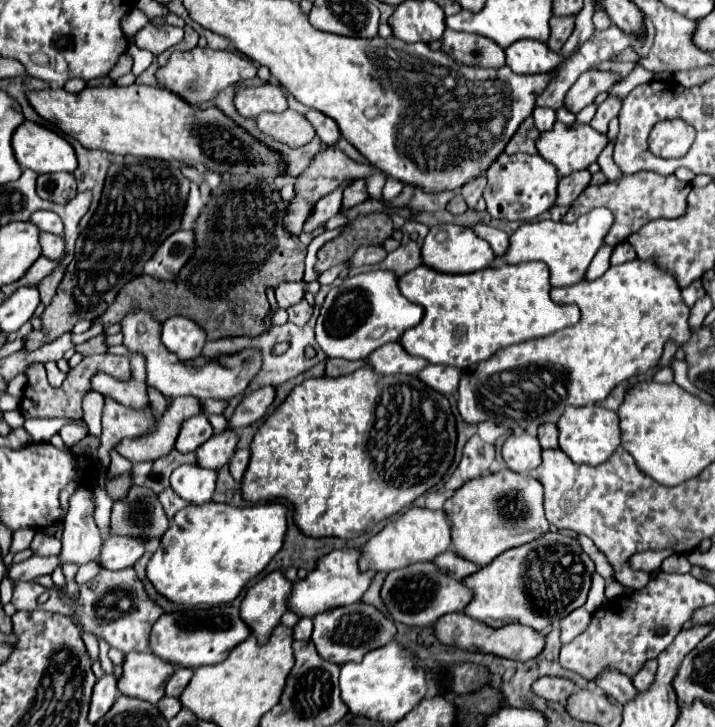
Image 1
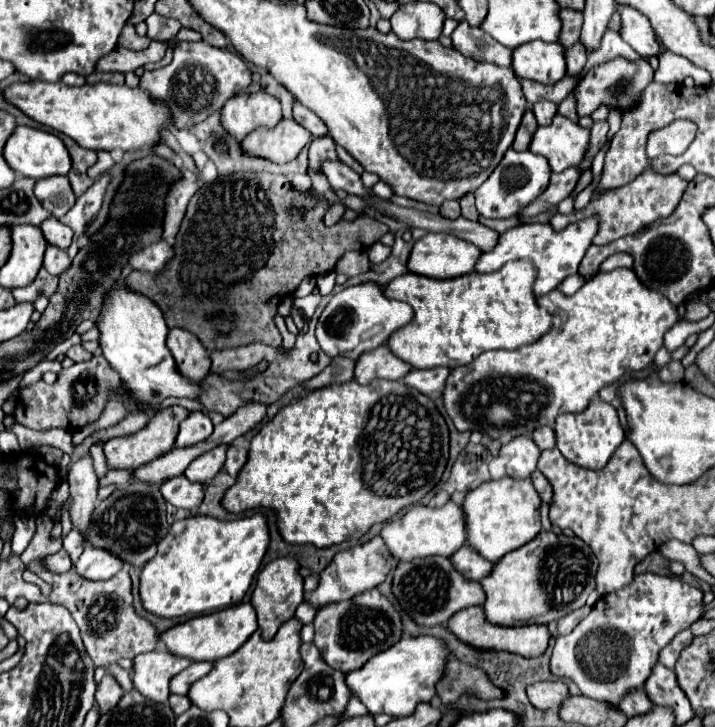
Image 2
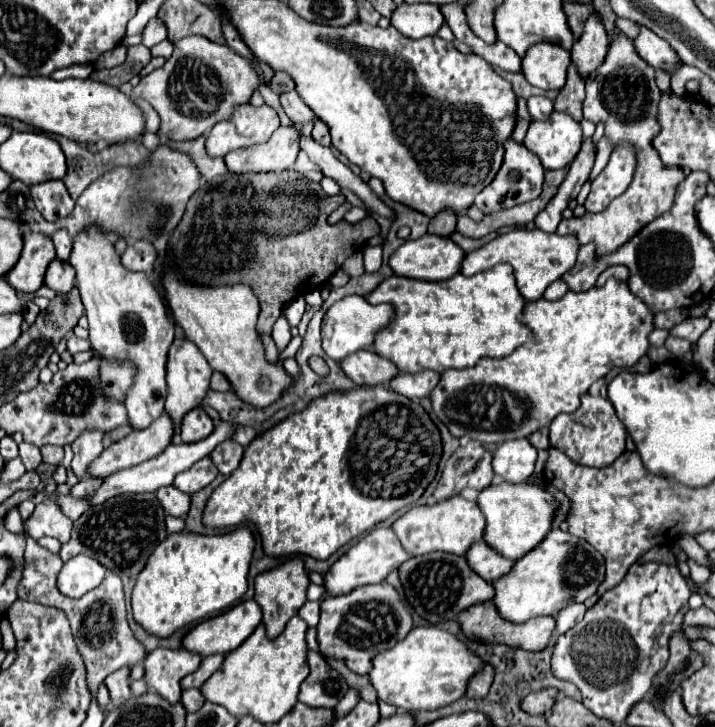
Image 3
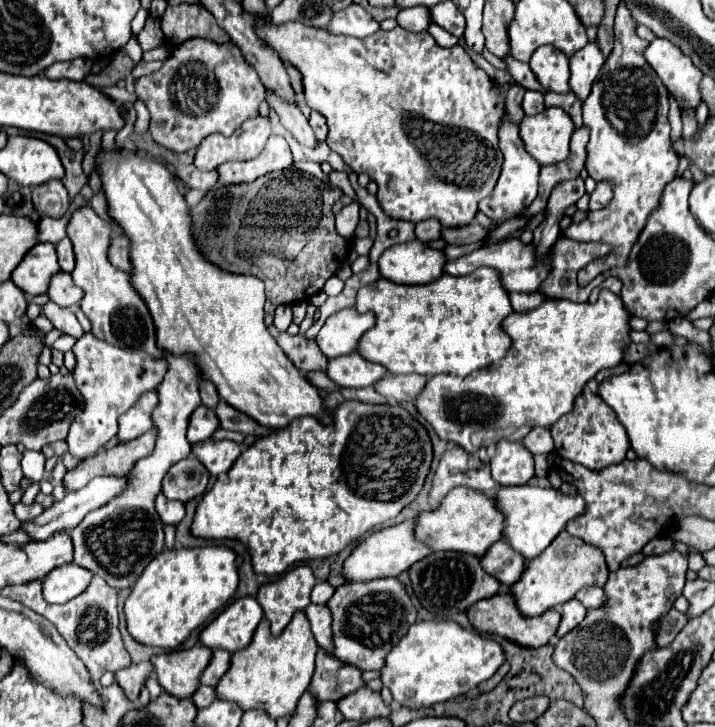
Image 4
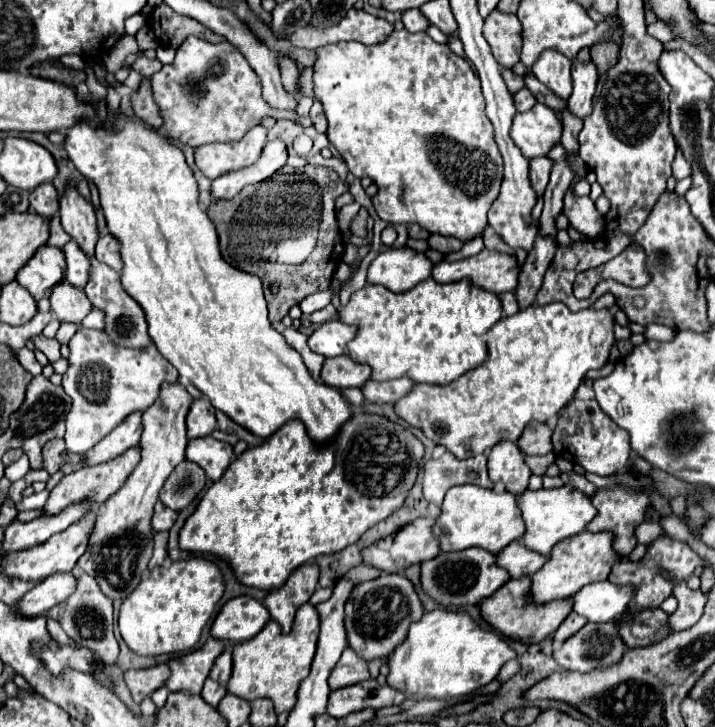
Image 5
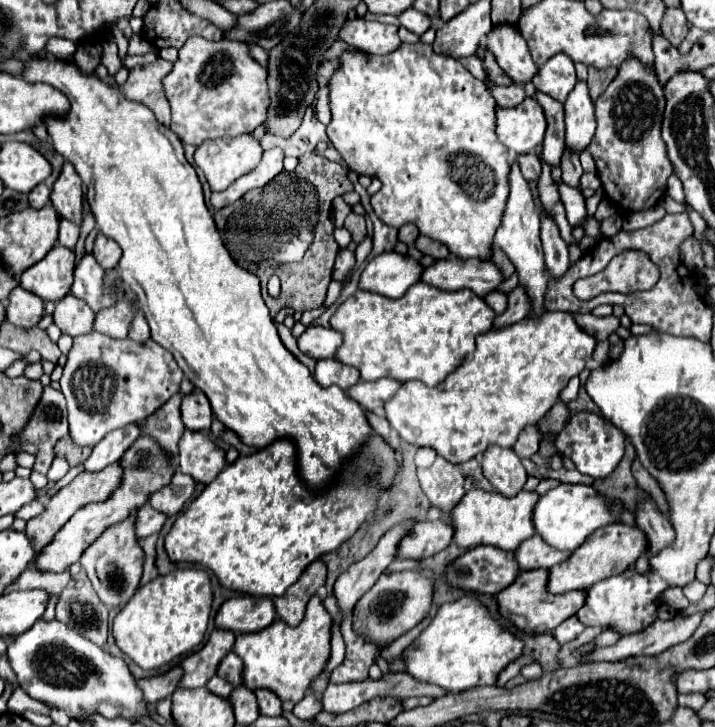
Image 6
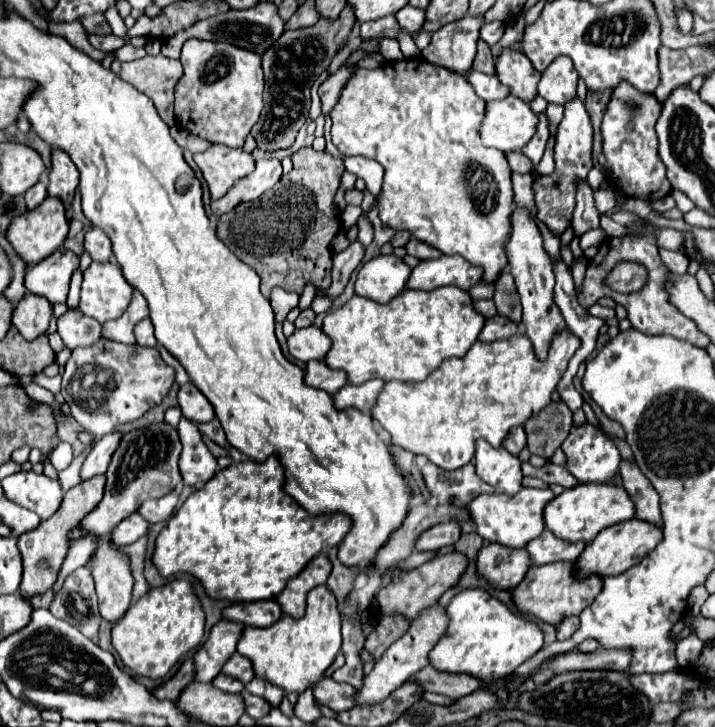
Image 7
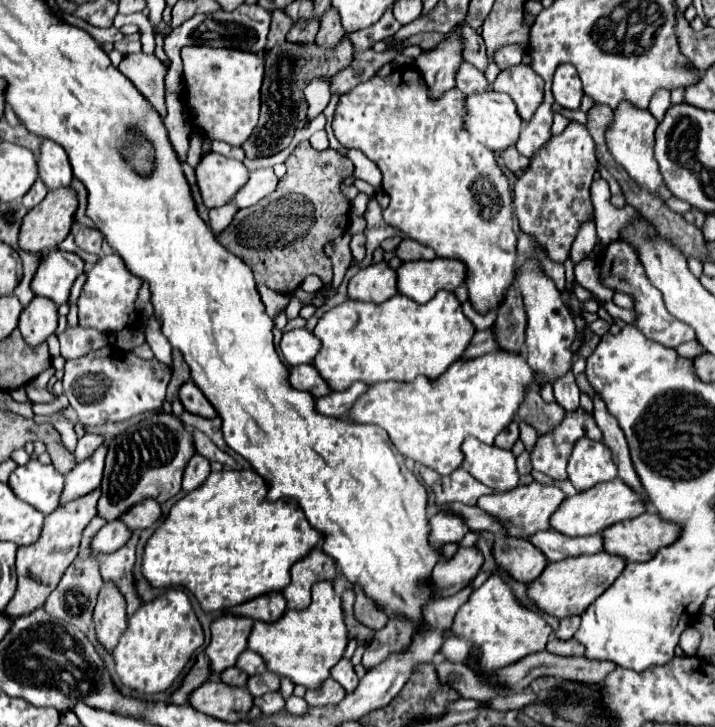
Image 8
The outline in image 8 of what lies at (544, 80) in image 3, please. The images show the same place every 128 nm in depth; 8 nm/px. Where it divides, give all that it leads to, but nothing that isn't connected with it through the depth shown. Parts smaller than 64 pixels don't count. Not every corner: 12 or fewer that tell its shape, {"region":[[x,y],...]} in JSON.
{"region":[[560,64],[552,94],[568,110],[580,108],[584,92],[576,68]]}

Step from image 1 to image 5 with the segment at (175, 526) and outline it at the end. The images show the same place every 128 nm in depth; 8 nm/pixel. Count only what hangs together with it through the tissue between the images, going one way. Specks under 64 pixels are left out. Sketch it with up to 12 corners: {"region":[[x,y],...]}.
{"region":[[204,558],[154,568],[122,602],[138,656],[188,652],[222,592]]}

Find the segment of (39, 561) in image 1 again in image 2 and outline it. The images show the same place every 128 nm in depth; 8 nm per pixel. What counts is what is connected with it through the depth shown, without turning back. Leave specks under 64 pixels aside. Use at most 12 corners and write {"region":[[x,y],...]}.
{"region":[[66,550],[48,556],[48,568],[66,572],[70,556]]}

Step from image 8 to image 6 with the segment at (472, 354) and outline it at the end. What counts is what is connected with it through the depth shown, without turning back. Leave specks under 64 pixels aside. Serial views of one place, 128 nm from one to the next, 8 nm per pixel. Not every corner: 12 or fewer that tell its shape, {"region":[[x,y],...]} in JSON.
{"region":[[516,286],[494,328],[512,326],[528,316],[528,296]]}

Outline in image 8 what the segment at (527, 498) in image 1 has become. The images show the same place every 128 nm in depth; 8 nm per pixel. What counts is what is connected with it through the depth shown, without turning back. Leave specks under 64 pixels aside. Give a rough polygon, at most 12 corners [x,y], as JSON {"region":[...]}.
{"region":[[620,478],[566,498],[552,516],[566,536],[592,536],[644,514]]}

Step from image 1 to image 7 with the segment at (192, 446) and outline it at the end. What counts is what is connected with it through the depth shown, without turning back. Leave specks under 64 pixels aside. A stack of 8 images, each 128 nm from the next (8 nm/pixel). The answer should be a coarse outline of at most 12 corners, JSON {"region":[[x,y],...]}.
{"region":[[182,384],[178,404],[196,422],[210,422],[214,408],[206,396]]}

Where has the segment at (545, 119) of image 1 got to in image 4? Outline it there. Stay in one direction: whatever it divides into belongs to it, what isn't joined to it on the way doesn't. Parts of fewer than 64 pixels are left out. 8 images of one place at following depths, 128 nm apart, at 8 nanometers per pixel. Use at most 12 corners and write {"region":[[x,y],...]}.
{"region":[[526,90],[522,110],[526,116],[544,110],[544,94]]}

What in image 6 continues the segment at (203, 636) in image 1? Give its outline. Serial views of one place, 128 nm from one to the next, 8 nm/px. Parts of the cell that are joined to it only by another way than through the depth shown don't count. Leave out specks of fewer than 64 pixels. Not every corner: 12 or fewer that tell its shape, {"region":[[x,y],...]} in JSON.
{"region":[[270,598],[226,600],[216,626],[256,632],[276,620]]}

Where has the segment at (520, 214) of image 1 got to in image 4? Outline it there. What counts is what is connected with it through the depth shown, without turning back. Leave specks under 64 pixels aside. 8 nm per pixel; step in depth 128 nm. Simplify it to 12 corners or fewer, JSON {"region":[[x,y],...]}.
{"region":[[508,114],[498,128],[504,154],[494,192],[480,202],[496,224],[536,198],[540,164],[524,152]]}

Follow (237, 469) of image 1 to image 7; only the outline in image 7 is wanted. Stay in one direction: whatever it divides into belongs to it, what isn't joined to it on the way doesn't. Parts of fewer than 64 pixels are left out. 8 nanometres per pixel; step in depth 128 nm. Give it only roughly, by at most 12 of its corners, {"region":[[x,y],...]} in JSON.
{"region":[[180,418],[182,480],[200,488],[214,476],[216,458],[196,424]]}

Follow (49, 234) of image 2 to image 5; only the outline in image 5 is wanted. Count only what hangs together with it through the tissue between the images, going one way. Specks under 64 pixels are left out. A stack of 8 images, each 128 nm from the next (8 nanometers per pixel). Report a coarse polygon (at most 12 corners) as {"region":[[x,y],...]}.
{"region":[[74,240],[64,250],[66,280],[84,288],[90,280],[90,256]]}

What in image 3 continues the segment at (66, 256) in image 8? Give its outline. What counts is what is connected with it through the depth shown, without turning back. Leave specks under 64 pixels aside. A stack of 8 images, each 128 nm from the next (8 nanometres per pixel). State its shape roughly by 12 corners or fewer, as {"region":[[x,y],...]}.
{"region":[[26,232],[22,256],[4,278],[22,294],[44,284],[56,250]]}

